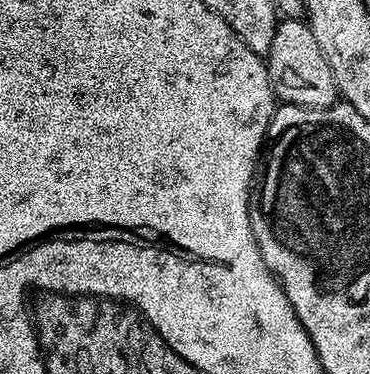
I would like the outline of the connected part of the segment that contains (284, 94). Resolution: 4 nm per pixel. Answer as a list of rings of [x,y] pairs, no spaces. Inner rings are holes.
[[[283,18],[272,37],[270,51],[264,58],[270,74],[270,84],[274,86],[275,96],[282,103],[291,103],[297,107],[330,107],[339,102],[338,86],[332,77],[332,69],[328,65],[324,53],[320,53],[320,41],[316,41],[316,37],[312,37],[309,23],[302,19]]]

